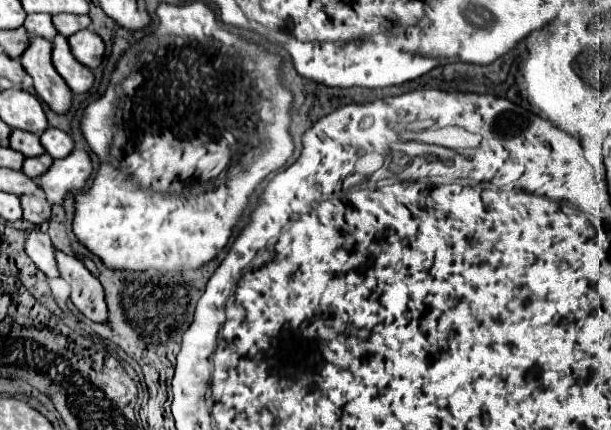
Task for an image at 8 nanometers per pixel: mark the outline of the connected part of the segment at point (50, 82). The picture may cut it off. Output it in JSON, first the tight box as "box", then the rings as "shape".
{"box":[21,36,71,112],"shape":[[[39,36],[31,38],[31,46],[21,54],[25,72],[33,78],[35,92],[55,112],[67,112],[71,106],[71,90],[51,64],[51,42]]]}

